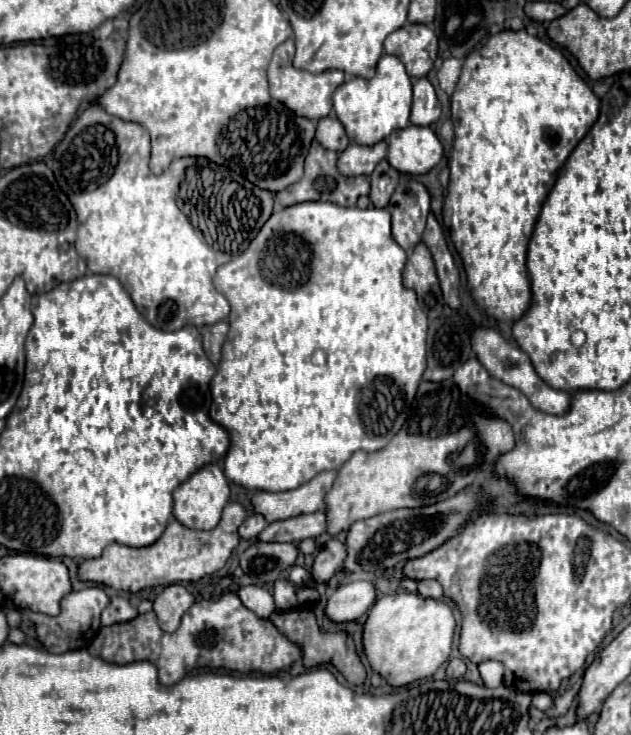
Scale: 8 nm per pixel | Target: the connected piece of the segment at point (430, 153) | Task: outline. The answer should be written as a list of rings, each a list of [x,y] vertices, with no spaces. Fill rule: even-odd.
[[[409,125],[389,137],[387,161],[393,169],[409,175],[429,173],[443,157],[443,147],[429,127]]]

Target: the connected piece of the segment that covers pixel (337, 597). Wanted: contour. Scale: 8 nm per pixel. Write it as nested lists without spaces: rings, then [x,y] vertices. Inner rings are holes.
[[[353,581],[347,585],[339,585],[329,595],[323,611],[333,623],[347,623],[361,619],[373,601],[375,587],[367,581]]]

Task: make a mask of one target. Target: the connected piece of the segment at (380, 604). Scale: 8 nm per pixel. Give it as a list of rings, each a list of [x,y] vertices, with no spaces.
[[[393,593],[377,599],[369,609],[363,625],[363,651],[375,673],[389,685],[401,687],[431,677],[449,659],[453,629],[455,619],[449,605],[415,593]]]

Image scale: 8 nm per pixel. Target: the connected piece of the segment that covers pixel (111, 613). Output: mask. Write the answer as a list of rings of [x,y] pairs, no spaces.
[[[111,597],[111,603],[101,613],[101,625],[113,625],[121,621],[131,621],[137,617],[137,609],[125,597]]]

